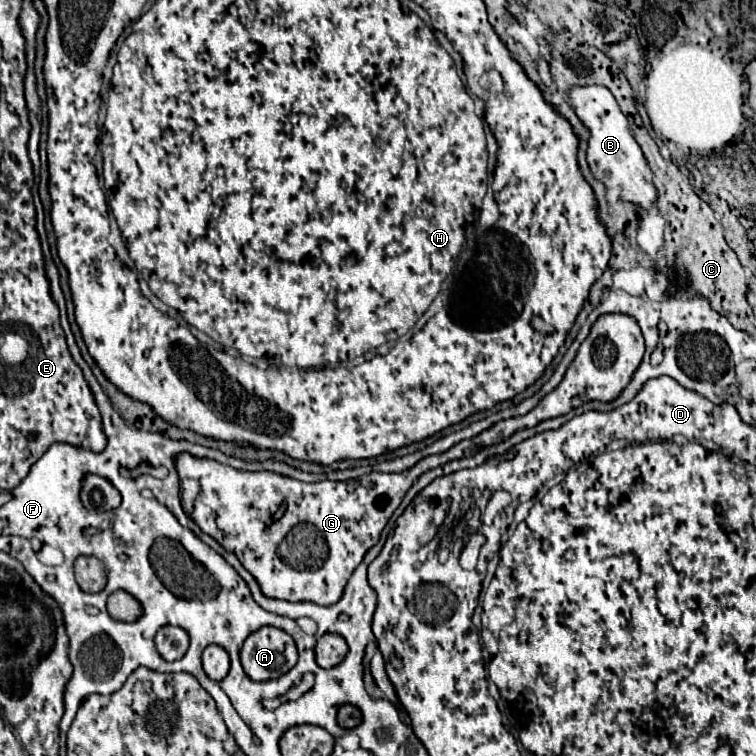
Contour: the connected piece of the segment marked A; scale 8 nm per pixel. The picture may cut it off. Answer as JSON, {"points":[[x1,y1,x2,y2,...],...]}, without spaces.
{"points":[[262,627,248,635,240,651,244,673,252,681,268,681,288,673,298,659,294,639,276,627]]}

